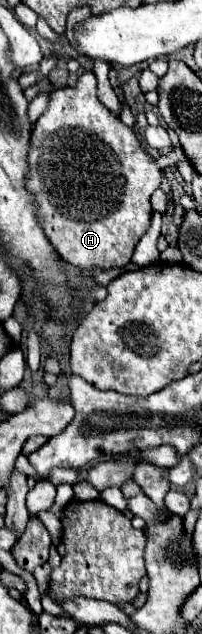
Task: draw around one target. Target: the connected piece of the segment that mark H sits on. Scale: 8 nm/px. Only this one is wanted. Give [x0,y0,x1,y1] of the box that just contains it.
[27,71,186,269]

